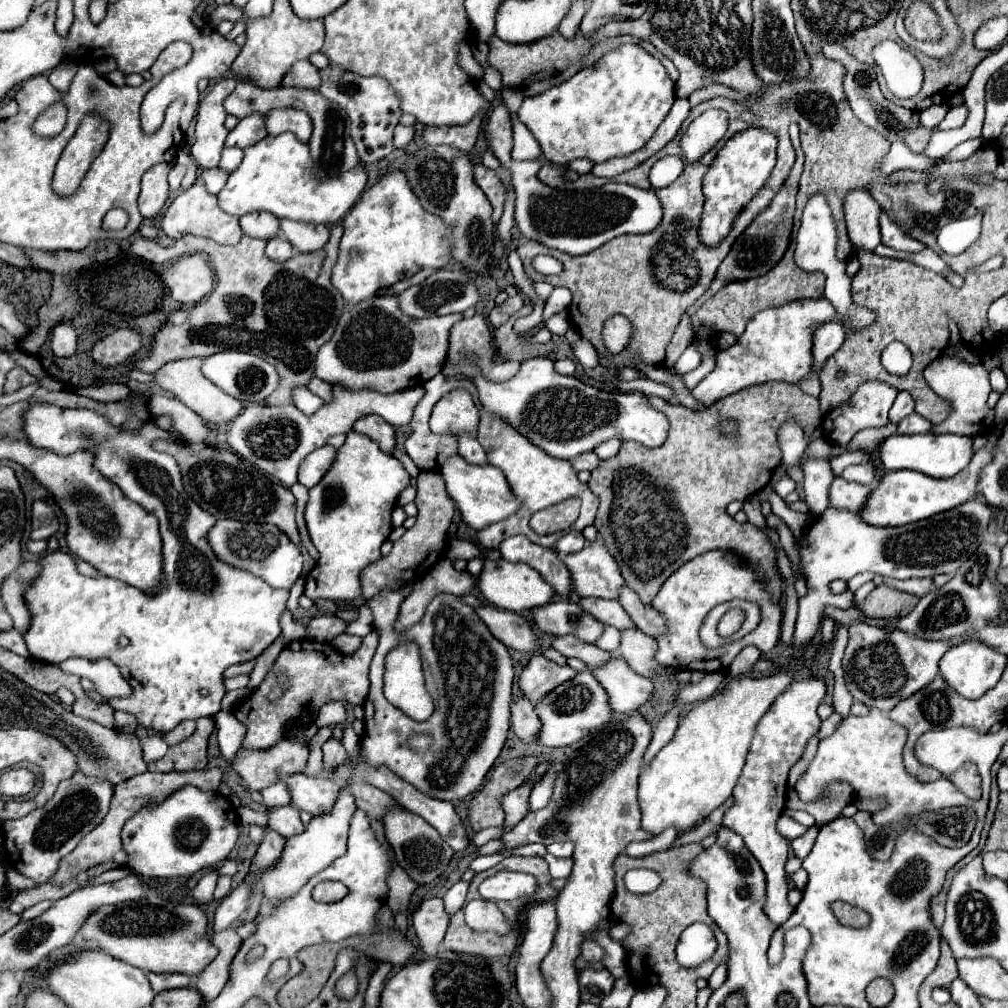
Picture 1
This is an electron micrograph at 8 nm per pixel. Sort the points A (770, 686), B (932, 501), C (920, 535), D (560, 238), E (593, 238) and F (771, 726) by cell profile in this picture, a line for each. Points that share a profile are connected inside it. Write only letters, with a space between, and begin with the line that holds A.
A
B
C
D E
F

